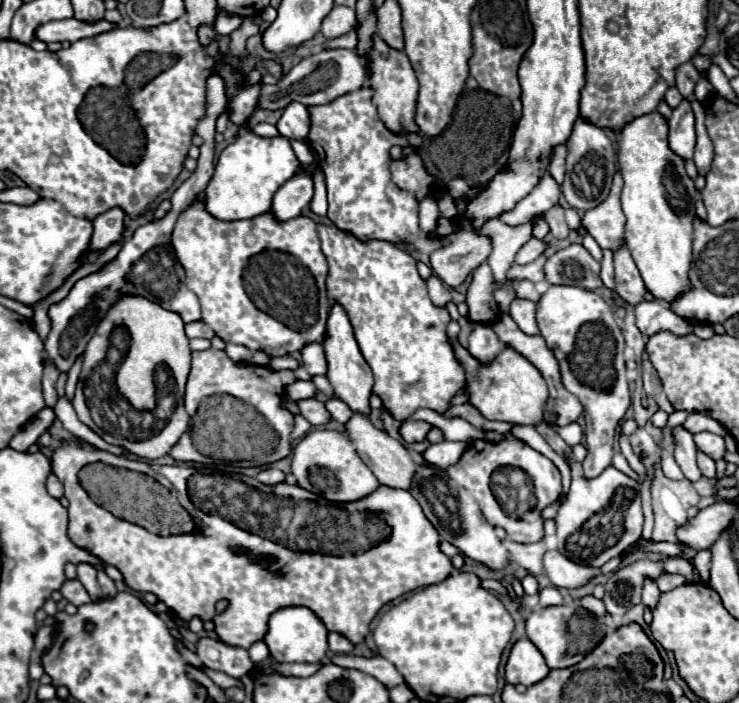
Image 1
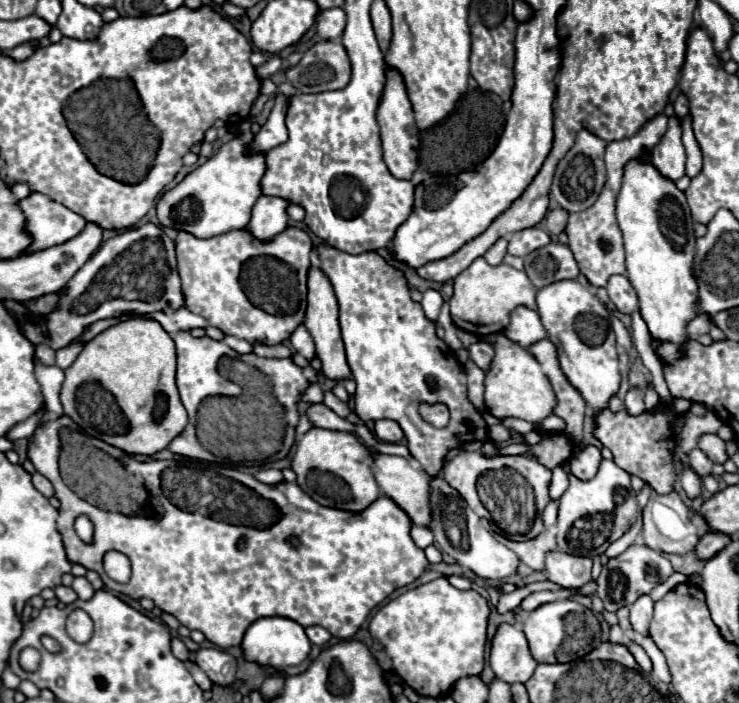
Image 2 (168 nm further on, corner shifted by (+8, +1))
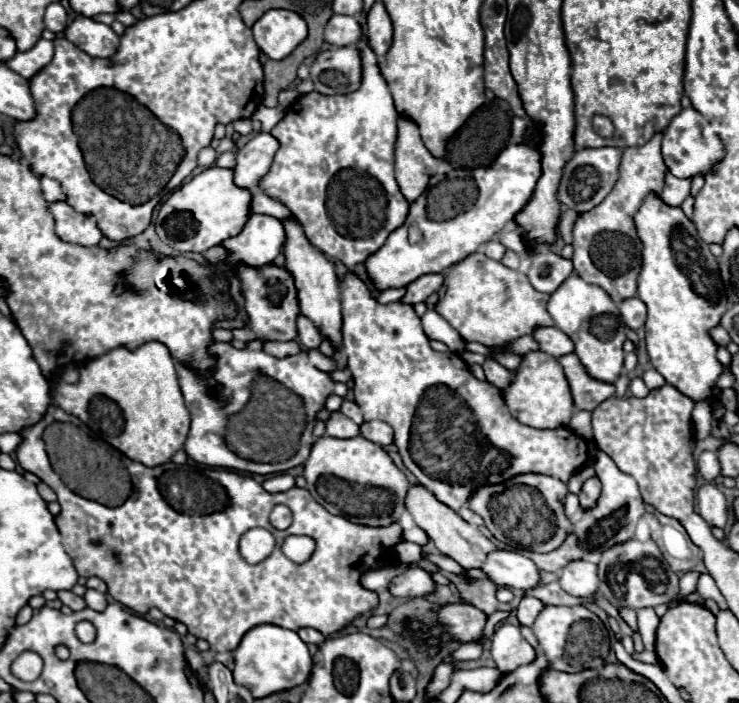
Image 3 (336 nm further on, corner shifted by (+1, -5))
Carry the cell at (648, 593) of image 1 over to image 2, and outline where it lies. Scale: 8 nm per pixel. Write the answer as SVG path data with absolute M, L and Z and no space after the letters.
M640 596L632 608L630 608L630 624L634 628L634 632L642 634L642 636L648 636L648 626L650 626L650 620L652 620L652 598L650 596Z

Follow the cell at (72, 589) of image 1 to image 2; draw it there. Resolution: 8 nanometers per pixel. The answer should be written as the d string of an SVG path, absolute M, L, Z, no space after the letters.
M56 586L54 592L56 592L56 598L58 598L60 602L64 602L64 604L70 604L70 602L74 602L74 600L78 598L76 592L74 592L72 588L68 588L68 586Z

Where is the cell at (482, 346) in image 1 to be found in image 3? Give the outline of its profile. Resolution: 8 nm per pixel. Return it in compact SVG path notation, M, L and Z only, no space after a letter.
M489 358L483 362L483 370L485 370L485 376L487 376L487 382L491 382L493 386L505 390L505 386L509 386L509 378L511 378L511 372L507 368L503 368L497 360Z

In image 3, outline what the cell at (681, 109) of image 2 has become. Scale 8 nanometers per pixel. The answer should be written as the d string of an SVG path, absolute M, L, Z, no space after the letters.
M685 108L671 120L667 130L663 132L663 158L671 174L675 174L677 178L707 174L711 166L723 156L723 146L719 136L710 128L702 126L705 126L705 120L701 118L701 114L695 108Z

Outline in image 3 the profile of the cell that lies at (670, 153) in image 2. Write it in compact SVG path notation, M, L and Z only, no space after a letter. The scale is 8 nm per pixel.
M669 170L665 174L665 188L661 192L663 202L669 206L681 206L683 200L689 196L691 190L691 178L677 178Z

